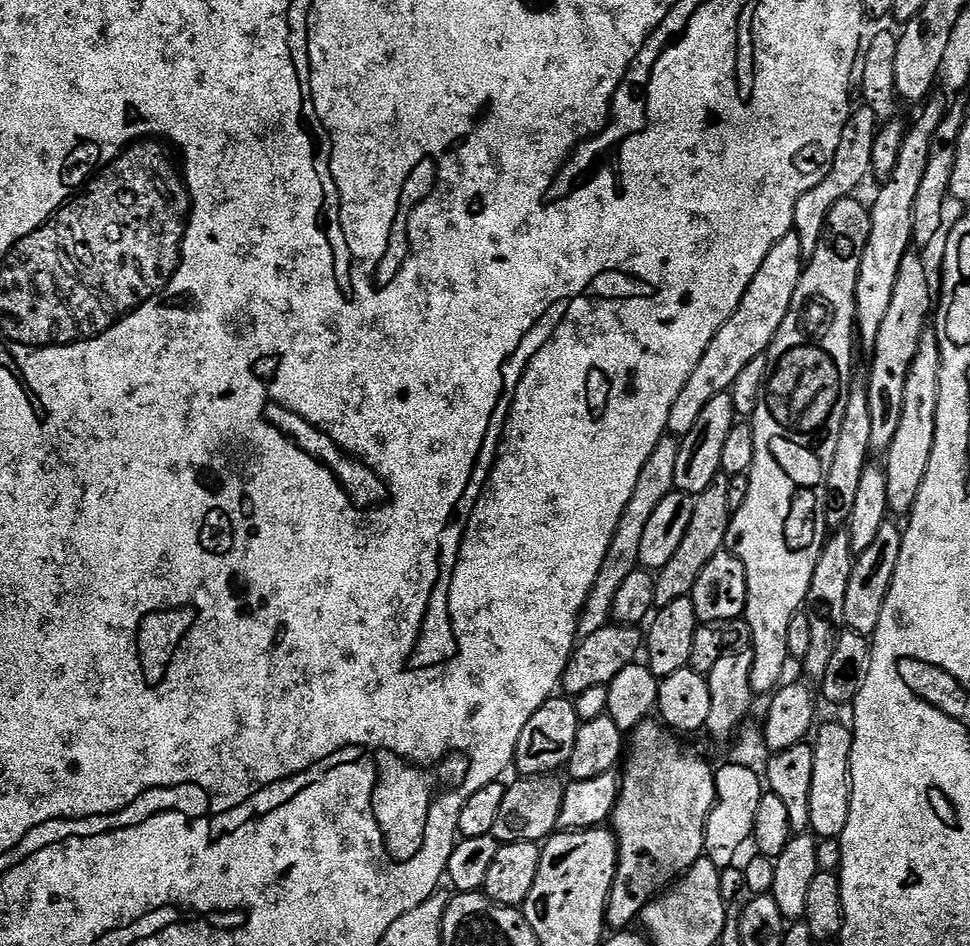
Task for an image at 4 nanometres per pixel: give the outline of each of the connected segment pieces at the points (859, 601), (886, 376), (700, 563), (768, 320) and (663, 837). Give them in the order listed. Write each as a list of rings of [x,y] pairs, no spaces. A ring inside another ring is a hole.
[[[884,523],[878,529],[878,534],[875,535],[870,547],[855,557],[850,574],[850,586],[846,586],[844,628],[869,638],[878,630],[878,618],[882,618],[882,606],[886,602],[886,594],[890,594],[894,570],[898,566],[898,554],[902,554],[904,534],[901,525],[892,523]]]
[[[910,250],[902,258],[902,266],[898,266],[898,282],[894,282],[894,298],[890,298],[890,310],[882,322],[876,351],[870,356],[872,377],[866,380],[870,406],[870,442],[873,449],[880,454],[887,453],[890,442],[894,442],[894,434],[898,430],[898,418],[902,418],[906,374],[914,362],[914,354],[934,312],[934,284],[932,288],[931,282],[928,281],[928,268],[919,255],[923,256],[919,251]]]
[[[723,474],[718,475],[714,478],[714,482],[710,482],[710,486],[706,486],[706,490],[702,490],[696,496],[694,518],[690,518],[686,538],[682,538],[682,546],[678,546],[674,558],[670,558],[670,562],[666,562],[666,566],[659,569],[656,576],[657,609],[670,606],[670,602],[678,602],[678,598],[683,596],[691,596],[694,582],[698,574],[702,574],[706,562],[710,562],[710,558],[714,558],[714,554],[718,554],[725,547],[730,519],[728,482],[729,477]]]
[[[795,230],[788,232],[786,238],[777,242],[770,254],[766,254],[766,262],[758,266],[758,274],[754,274],[738,310],[724,323],[722,330],[718,330],[718,334],[702,354],[694,374],[690,374],[682,394],[674,398],[668,419],[668,432],[671,435],[683,438],[687,432],[694,430],[694,422],[698,422],[698,414],[702,414],[702,406],[706,406],[710,398],[728,392],[738,374],[746,370],[750,361],[767,353],[790,310],[790,302],[794,298],[794,290],[798,290],[805,263],[802,242]]]
[[[643,722],[634,729],[630,736],[630,747],[626,752],[626,759],[623,761],[624,776],[619,777],[620,781],[620,797],[616,799],[616,805],[610,817],[611,827],[614,829],[616,837],[616,846],[618,849],[618,859],[616,861],[616,877],[612,883],[612,889],[608,895],[608,911],[606,913],[606,924],[612,930],[624,930],[629,927],[628,924],[632,919],[639,917],[643,913],[647,904],[654,899],[657,894],[663,893],[677,878],[684,875],[690,866],[694,866],[694,862],[701,859],[705,855],[704,851],[704,832],[707,826],[708,816],[712,812],[712,808],[717,804],[716,801],[716,773],[713,766],[707,764],[702,757],[696,752],[684,752],[684,748],[679,744],[677,737],[663,723]]]

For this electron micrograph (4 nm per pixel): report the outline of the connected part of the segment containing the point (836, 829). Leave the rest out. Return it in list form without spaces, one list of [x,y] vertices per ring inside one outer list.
[[[847,723],[824,724],[814,736],[814,782],[810,782],[810,822],[809,829],[820,840],[838,838],[846,830],[850,818],[850,798],[852,797],[852,775],[850,774],[850,754],[852,753],[852,729]]]

